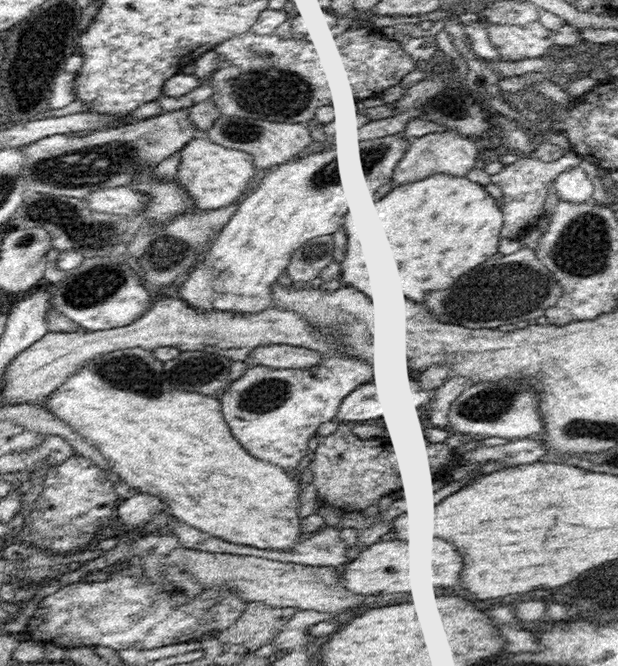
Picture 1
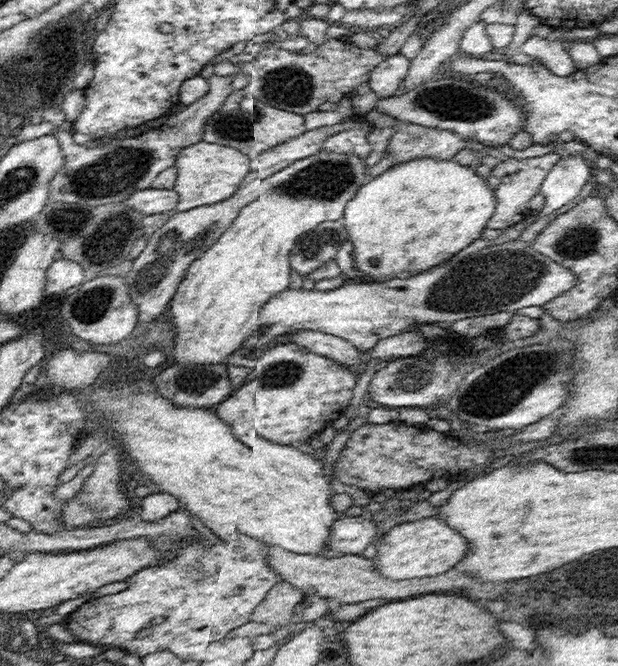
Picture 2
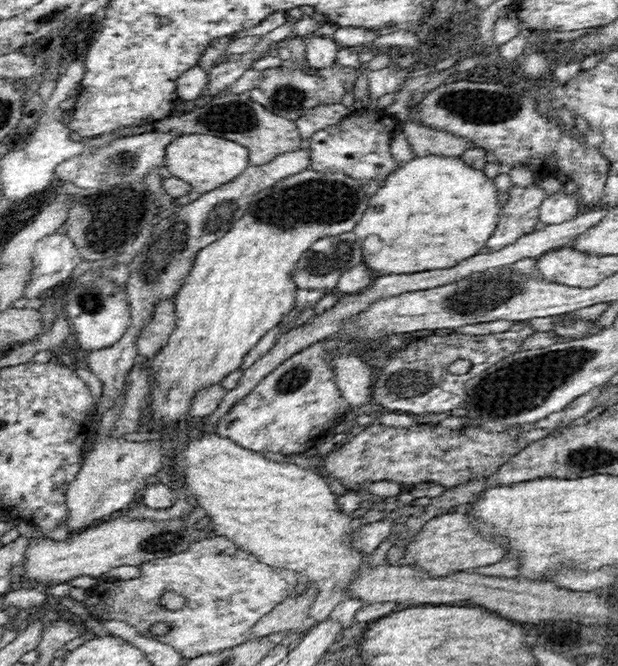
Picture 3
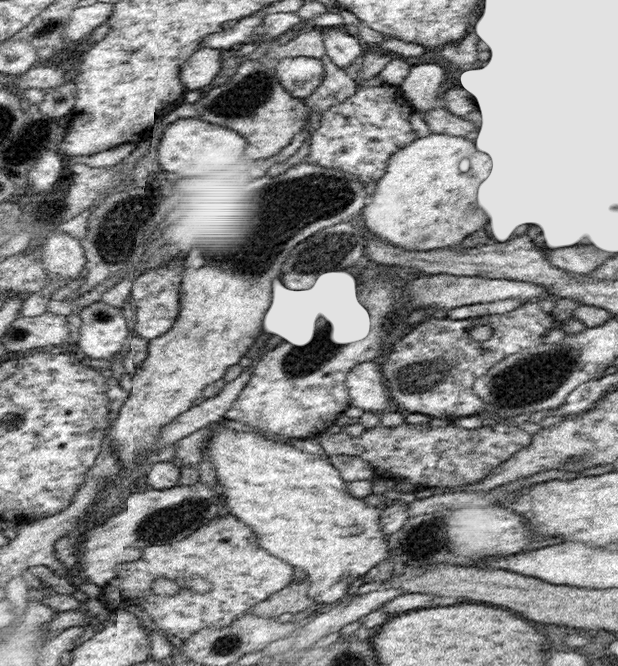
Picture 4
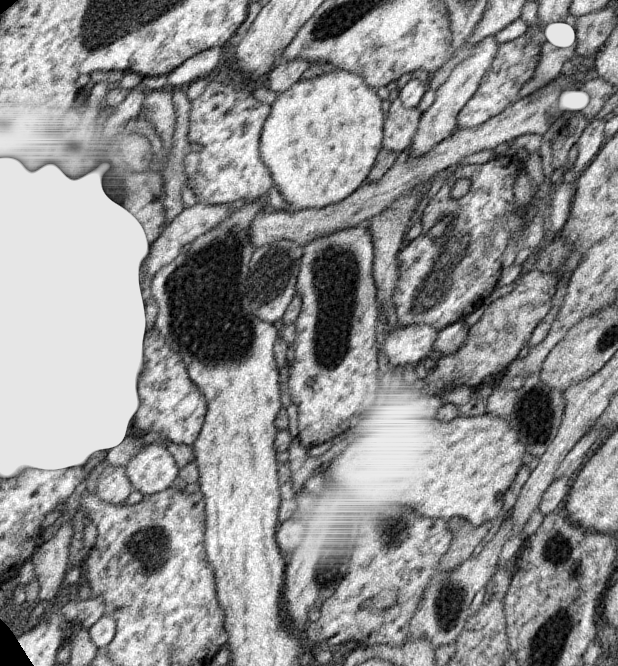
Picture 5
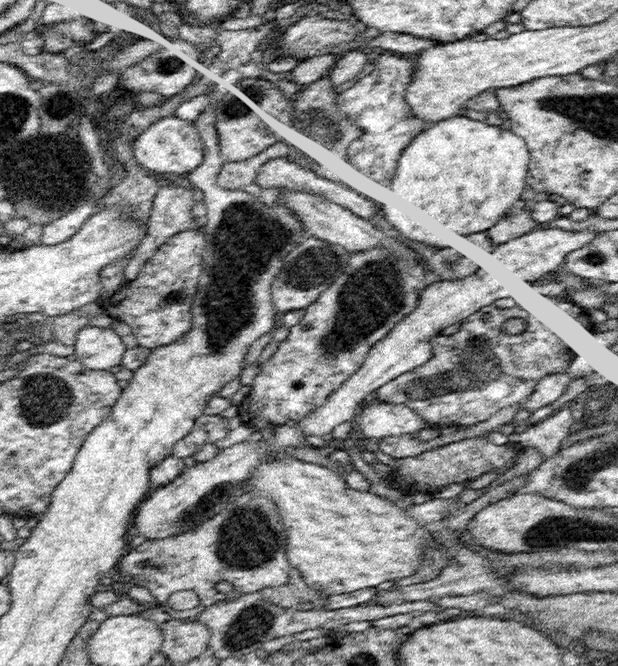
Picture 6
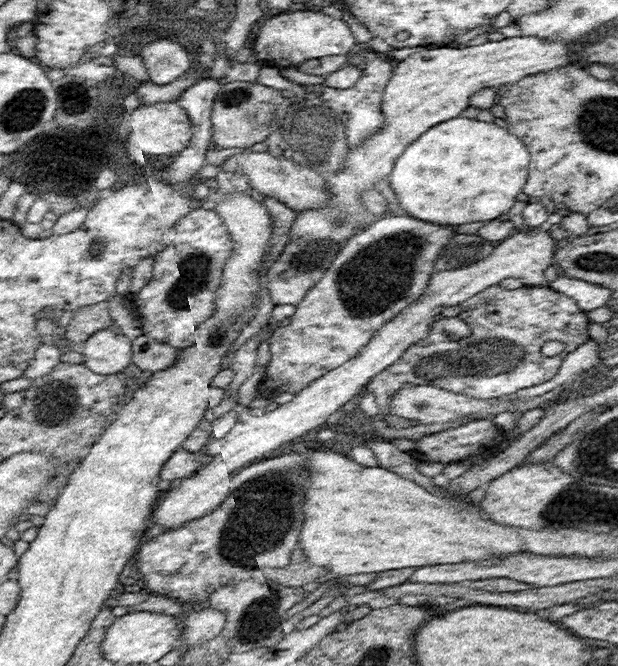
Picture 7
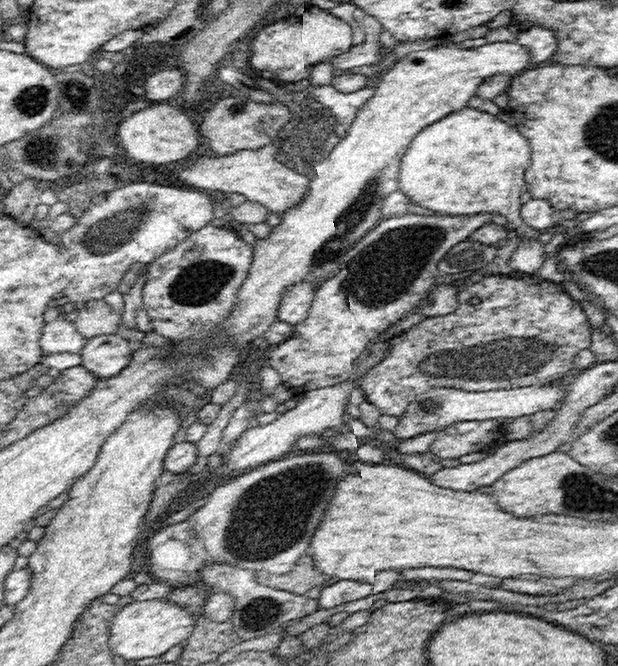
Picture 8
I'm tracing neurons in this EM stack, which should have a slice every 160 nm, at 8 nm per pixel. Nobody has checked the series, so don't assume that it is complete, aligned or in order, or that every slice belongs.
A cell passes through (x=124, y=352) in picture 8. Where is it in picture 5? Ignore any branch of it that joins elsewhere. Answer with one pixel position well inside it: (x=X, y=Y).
(x=152, y=470)

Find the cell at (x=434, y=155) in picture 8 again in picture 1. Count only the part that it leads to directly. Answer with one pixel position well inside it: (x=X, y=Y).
(x=425, y=234)

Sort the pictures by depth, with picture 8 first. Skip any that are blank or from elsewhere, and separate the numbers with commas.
8, 7, 6, 5, 4, 3, 2, 1

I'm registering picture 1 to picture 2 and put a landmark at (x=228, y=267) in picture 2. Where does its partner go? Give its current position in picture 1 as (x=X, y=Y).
(x=224, y=266)

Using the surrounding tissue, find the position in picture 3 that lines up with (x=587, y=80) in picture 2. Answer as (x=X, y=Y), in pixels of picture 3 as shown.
(x=589, y=81)

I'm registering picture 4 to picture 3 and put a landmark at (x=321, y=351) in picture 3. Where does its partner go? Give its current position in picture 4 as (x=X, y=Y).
(x=321, y=343)

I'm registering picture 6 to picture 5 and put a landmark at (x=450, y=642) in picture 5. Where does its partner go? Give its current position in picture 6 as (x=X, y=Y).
(x=215, y=665)

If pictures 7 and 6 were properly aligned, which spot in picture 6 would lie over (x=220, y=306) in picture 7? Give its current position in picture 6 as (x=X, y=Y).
(x=218, y=319)

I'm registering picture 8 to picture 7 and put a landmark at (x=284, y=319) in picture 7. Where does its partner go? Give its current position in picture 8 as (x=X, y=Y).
(x=286, y=332)

